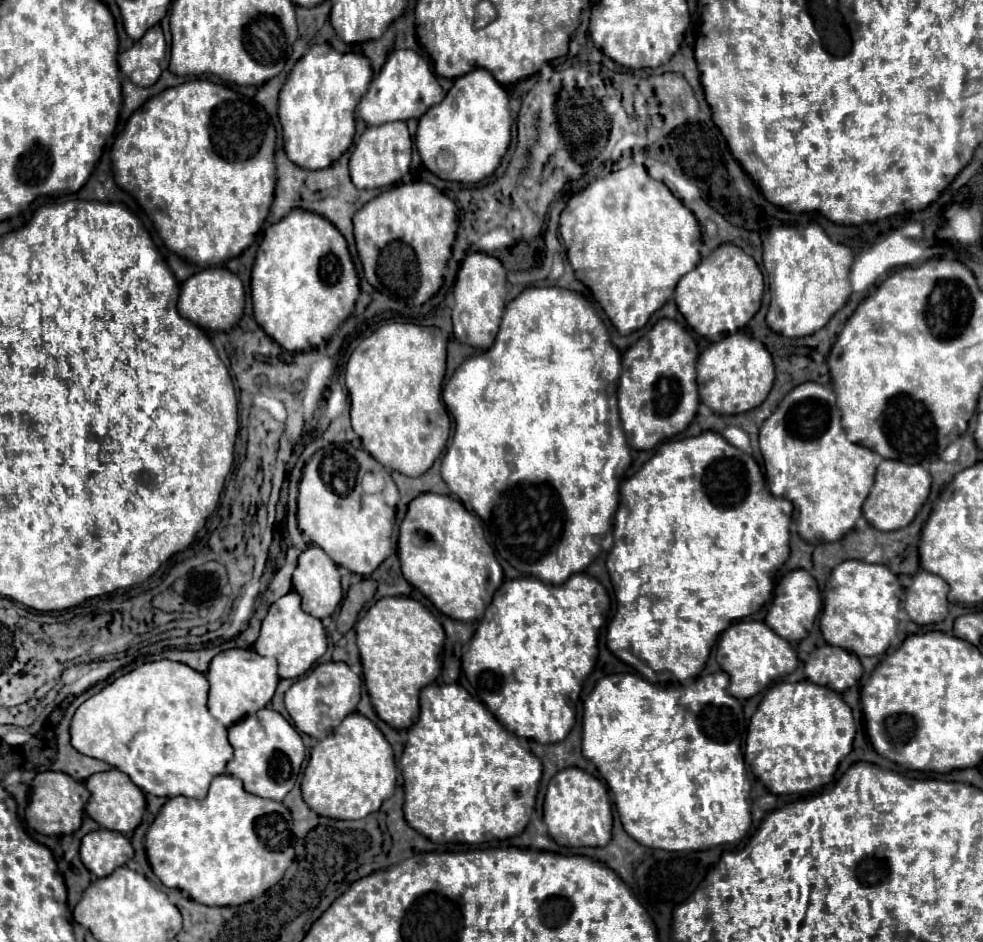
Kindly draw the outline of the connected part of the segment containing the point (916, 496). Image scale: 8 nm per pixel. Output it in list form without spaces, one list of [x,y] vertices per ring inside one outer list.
[[[882,460],[882,464],[876,470],[876,482],[870,490],[870,496],[866,498],[862,506],[862,514],[868,520],[870,526],[876,530],[898,530],[908,526],[916,512],[922,508],[930,494],[930,474],[920,466],[920,464],[904,464],[904,462],[892,462],[892,460]]]

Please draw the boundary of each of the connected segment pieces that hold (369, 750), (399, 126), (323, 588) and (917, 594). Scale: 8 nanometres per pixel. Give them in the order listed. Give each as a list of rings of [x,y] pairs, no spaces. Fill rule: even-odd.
[[[354,712],[312,748],[302,778],[302,798],[320,816],[358,820],[376,812],[394,794],[394,784],[396,764],[392,746],[366,716]]]
[[[406,122],[368,126],[350,156],[350,178],[356,188],[384,188],[396,184],[408,174],[410,158],[412,158],[412,140]]]
[[[310,544],[304,554],[300,554],[298,558],[298,566],[294,570],[294,590],[300,594],[302,598],[302,610],[316,616],[316,618],[326,618],[332,616],[344,598],[342,586],[340,586],[340,574],[338,574],[338,566],[332,562],[332,558],[320,548]]]
[[[920,570],[914,574],[912,584],[906,588],[904,608],[912,622],[926,626],[938,624],[948,614],[948,584],[936,576]]]

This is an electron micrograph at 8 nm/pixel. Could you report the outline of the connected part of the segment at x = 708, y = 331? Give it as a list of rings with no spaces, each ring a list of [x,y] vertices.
[[[722,244],[680,278],[676,284],[676,306],[696,334],[720,340],[748,324],[760,308],[762,292],[764,278],[754,258],[734,244]]]

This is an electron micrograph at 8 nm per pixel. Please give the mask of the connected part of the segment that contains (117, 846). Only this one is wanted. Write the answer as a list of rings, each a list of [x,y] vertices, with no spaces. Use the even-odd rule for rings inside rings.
[[[100,828],[82,838],[80,858],[84,866],[98,878],[112,874],[112,870],[124,866],[132,856],[132,844],[120,832]]]

